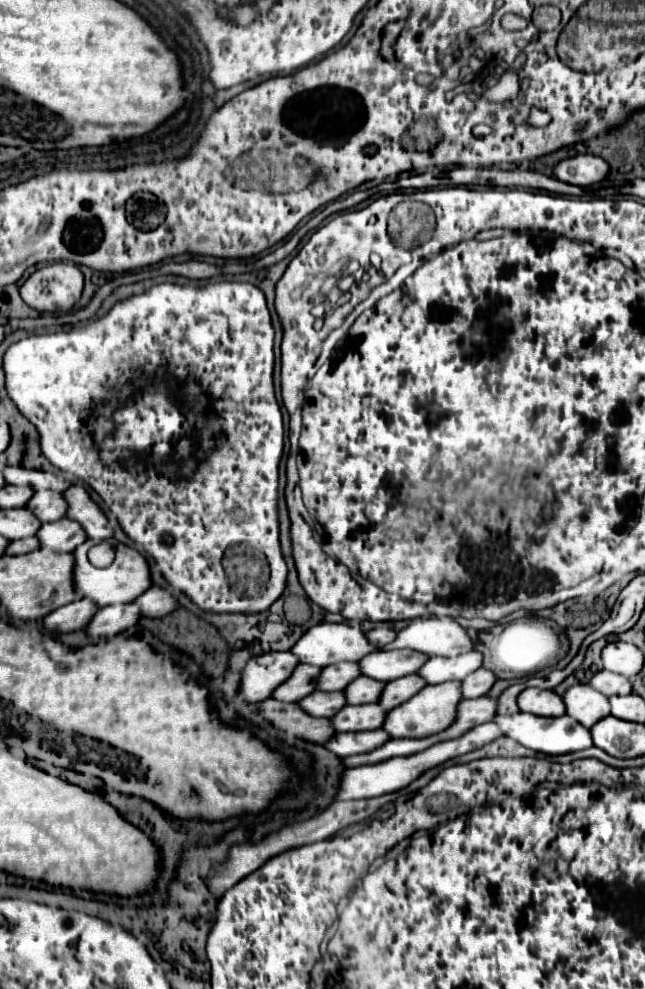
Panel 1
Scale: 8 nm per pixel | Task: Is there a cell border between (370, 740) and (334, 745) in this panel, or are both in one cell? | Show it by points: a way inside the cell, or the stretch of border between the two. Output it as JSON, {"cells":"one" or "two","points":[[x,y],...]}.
{"cells":"one","points":[[367,744],[346,747]]}

